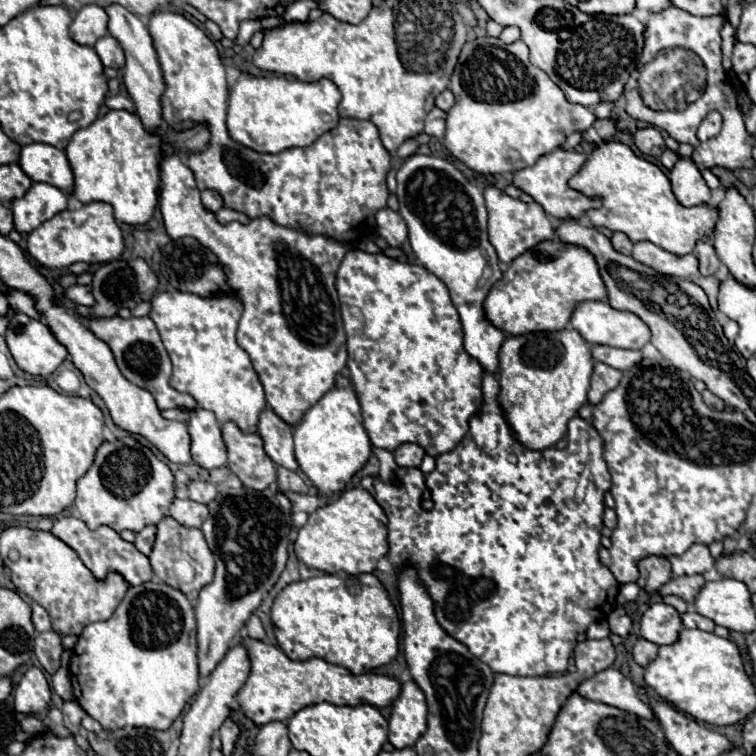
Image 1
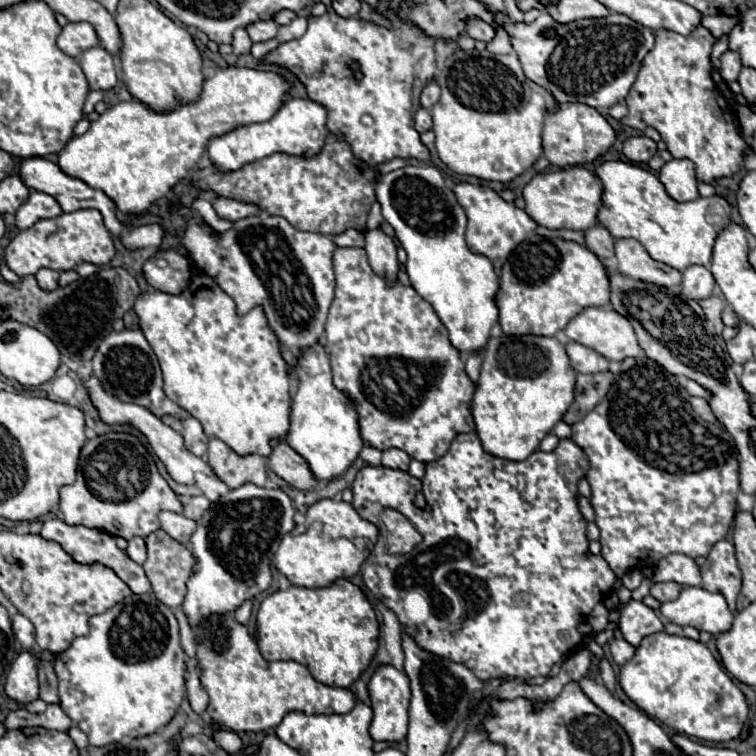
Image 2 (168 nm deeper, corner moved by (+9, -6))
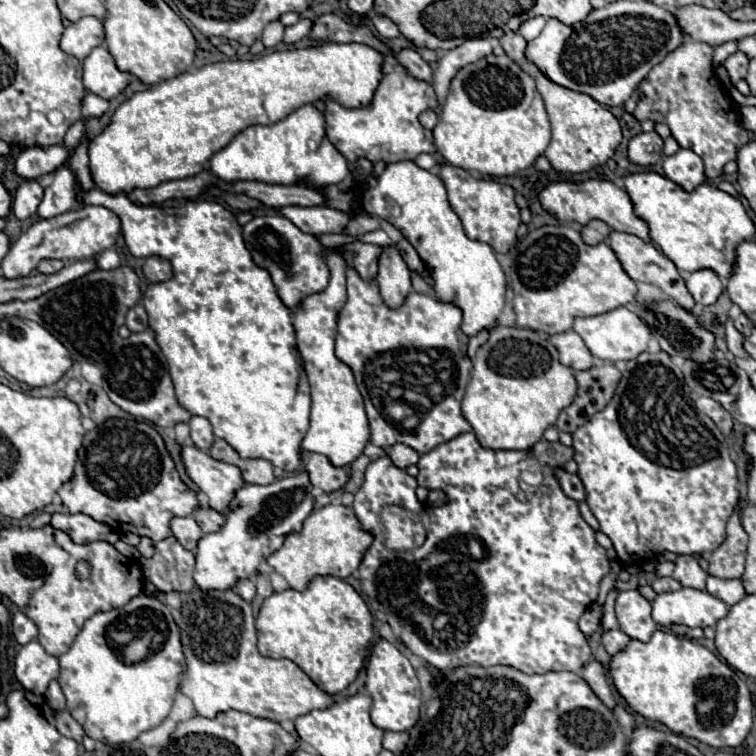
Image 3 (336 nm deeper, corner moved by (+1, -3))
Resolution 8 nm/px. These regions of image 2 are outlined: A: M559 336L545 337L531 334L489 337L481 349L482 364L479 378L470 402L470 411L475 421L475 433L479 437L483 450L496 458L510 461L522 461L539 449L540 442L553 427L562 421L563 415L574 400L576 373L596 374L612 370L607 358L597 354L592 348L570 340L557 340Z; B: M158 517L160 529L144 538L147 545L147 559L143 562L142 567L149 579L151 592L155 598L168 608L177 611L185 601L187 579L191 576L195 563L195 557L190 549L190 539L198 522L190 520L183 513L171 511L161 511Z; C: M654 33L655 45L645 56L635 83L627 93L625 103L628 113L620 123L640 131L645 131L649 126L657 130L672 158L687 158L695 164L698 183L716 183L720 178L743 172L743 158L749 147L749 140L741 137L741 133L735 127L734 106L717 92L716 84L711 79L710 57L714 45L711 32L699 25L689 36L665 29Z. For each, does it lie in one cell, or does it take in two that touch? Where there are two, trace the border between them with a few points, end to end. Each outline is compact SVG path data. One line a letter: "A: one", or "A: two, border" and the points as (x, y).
A: two, border (564, 342), (563, 345), (569, 365), (576, 372)
B: two, border (159, 529), (163, 529), (174, 539), (189, 547)
C: one

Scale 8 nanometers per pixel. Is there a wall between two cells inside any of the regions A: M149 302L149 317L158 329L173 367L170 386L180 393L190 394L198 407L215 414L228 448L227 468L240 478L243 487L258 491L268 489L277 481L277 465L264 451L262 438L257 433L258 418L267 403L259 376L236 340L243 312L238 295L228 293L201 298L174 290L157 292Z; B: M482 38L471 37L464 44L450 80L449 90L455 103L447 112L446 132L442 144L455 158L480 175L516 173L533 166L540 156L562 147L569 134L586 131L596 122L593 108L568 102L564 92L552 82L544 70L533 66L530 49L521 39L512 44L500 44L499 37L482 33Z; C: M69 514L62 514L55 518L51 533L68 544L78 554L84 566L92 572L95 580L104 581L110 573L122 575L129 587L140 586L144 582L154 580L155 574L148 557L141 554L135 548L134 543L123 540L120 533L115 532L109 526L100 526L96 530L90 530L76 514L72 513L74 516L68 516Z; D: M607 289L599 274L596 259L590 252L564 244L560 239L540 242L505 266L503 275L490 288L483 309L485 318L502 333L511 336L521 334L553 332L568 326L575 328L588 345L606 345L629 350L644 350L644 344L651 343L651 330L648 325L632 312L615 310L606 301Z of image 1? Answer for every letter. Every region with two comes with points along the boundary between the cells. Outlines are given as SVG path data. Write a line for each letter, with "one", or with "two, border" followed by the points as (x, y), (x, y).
A: two, border (221, 423), (230, 420), (245, 432), (256, 432)
B: one
C: one
D: two, border (605, 300), (581, 301), (571, 312), (569, 325)

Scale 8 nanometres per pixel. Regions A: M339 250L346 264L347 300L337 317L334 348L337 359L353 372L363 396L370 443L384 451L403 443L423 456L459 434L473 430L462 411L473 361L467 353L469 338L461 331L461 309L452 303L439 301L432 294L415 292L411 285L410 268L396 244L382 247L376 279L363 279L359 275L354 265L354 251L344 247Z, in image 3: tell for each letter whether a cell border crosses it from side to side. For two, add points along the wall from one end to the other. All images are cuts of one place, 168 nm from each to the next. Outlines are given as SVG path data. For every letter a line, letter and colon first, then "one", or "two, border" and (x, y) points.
A: two, border (376, 279), (380, 296), (392, 307), (398, 306), (403, 302), (406, 295), (412, 290)

